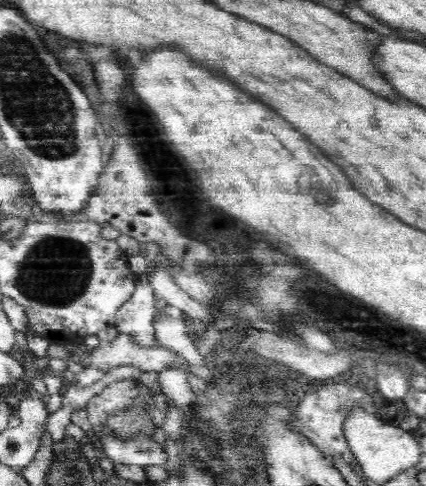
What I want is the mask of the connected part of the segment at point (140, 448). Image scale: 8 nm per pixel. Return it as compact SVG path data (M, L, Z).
M105 438L103 446L108 460L116 465L122 466L163 466L168 460L168 455L160 445L153 446L148 442L132 444L120 444L118 439Z

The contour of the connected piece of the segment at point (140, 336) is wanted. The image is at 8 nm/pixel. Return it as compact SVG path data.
M146 277L137 281L133 298L120 307L115 314L118 334L130 339L138 347L152 347L152 320L156 312L156 292Z

